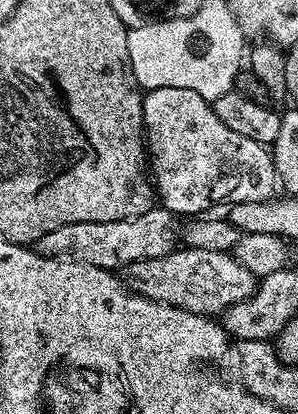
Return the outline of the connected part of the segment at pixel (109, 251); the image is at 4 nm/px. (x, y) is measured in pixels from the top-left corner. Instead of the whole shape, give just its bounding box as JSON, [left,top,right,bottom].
[33,208,181,272]

